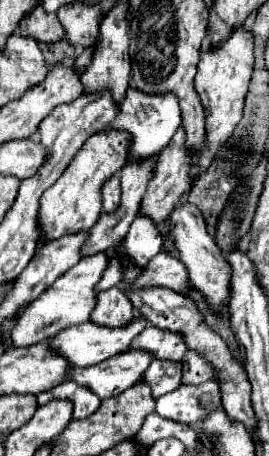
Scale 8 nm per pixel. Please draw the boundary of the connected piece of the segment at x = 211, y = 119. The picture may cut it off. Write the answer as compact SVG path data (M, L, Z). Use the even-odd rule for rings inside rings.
M237 28L229 40L221 42L219 48L215 50L205 48L201 52L199 70L195 76L195 90L205 110L207 150L215 154L215 158L217 158L219 148L229 140L237 122L243 116L243 100L247 94L251 72L253 72L253 36L245 32L243 28Z

